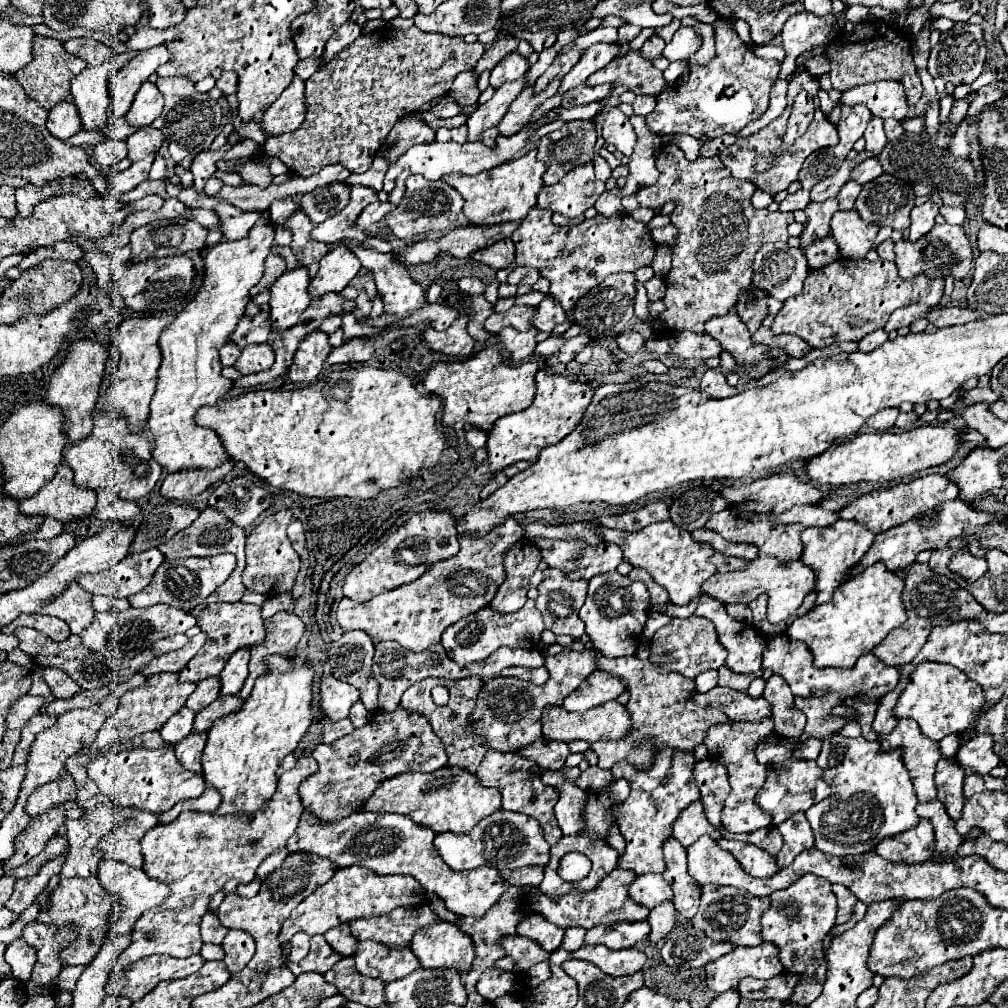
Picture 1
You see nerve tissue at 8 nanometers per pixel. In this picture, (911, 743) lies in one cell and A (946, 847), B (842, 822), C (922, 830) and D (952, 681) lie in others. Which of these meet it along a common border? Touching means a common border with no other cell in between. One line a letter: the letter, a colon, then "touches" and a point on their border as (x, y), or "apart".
A: touches (927, 801)
B: touches (903, 764)
C: apart
D: touches (919, 728)

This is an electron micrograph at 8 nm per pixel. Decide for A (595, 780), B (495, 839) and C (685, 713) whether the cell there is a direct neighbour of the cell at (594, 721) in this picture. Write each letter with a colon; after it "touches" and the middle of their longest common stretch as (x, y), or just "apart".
A: apart
B: apart
C: touches (611, 739)

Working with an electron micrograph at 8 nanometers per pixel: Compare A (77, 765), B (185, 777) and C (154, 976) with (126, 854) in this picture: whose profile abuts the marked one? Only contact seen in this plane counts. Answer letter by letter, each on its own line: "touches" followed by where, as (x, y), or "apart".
A: touches (99, 841)
B: touches (141, 810)
C: apart

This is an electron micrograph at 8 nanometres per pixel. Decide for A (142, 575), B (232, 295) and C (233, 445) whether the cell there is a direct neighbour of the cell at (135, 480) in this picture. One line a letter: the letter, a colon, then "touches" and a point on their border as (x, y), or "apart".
A: apart
B: touches (154, 458)
C: apart

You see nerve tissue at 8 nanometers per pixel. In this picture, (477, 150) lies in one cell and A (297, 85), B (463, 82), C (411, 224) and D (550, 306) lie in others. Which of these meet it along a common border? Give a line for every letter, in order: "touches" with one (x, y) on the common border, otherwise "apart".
A: apart
B: apart
C: touches (426, 178)
D: apart

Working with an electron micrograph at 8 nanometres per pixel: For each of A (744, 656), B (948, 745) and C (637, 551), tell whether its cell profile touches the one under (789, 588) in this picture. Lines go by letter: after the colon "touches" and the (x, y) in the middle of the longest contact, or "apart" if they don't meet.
A: touches (715, 598)
B: apart
C: touches (706, 581)

